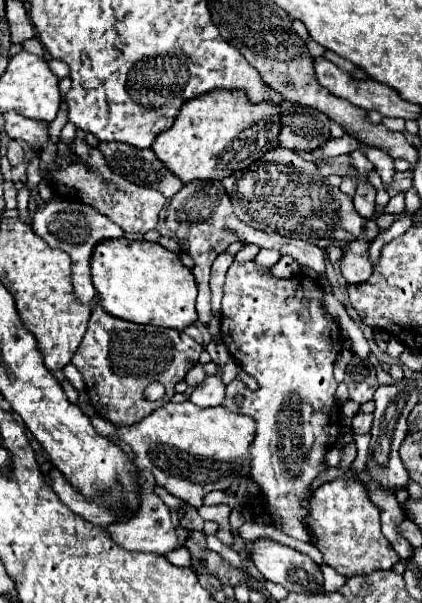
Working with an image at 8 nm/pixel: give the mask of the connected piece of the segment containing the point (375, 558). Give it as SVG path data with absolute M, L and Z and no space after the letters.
M335 479L323 483L311 499L311 513L307 525L315 537L317 549L323 553L327 565L331 565L343 577L371 575L379 569L391 569L399 563L399 555L381 533L379 507L367 499L367 487L359 479Z

